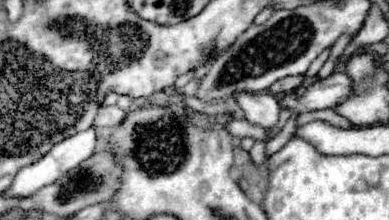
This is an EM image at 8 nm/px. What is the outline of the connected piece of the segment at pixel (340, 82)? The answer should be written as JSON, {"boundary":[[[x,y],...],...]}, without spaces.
{"boundary":[[[333,72],[325,80],[317,80],[305,90],[305,96],[299,100],[295,94],[285,94],[281,98],[281,108],[293,108],[295,114],[309,110],[333,108],[347,102],[353,96],[353,80],[345,72]]]}

